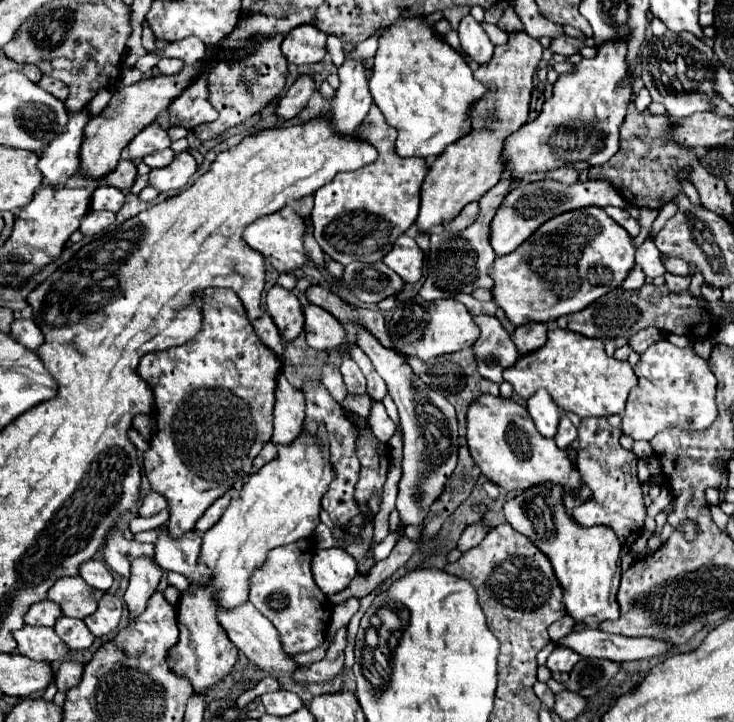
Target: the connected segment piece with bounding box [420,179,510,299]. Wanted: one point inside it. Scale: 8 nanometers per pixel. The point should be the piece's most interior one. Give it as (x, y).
(459, 260)

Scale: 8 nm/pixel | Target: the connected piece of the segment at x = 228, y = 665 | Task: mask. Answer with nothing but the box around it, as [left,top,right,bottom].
[168,427,334,695]

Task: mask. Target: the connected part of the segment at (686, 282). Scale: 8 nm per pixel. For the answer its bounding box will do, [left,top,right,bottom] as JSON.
[666,273,690,293]

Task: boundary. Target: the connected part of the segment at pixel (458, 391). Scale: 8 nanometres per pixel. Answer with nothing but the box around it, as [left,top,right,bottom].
[406,349,500,435]

